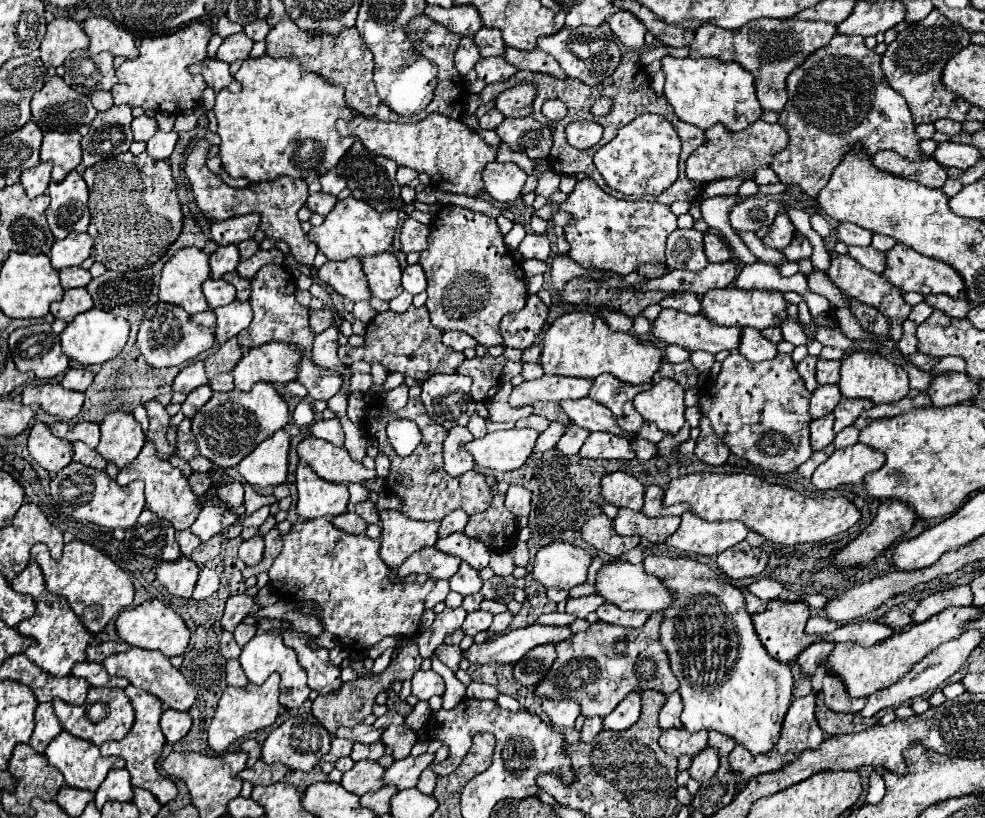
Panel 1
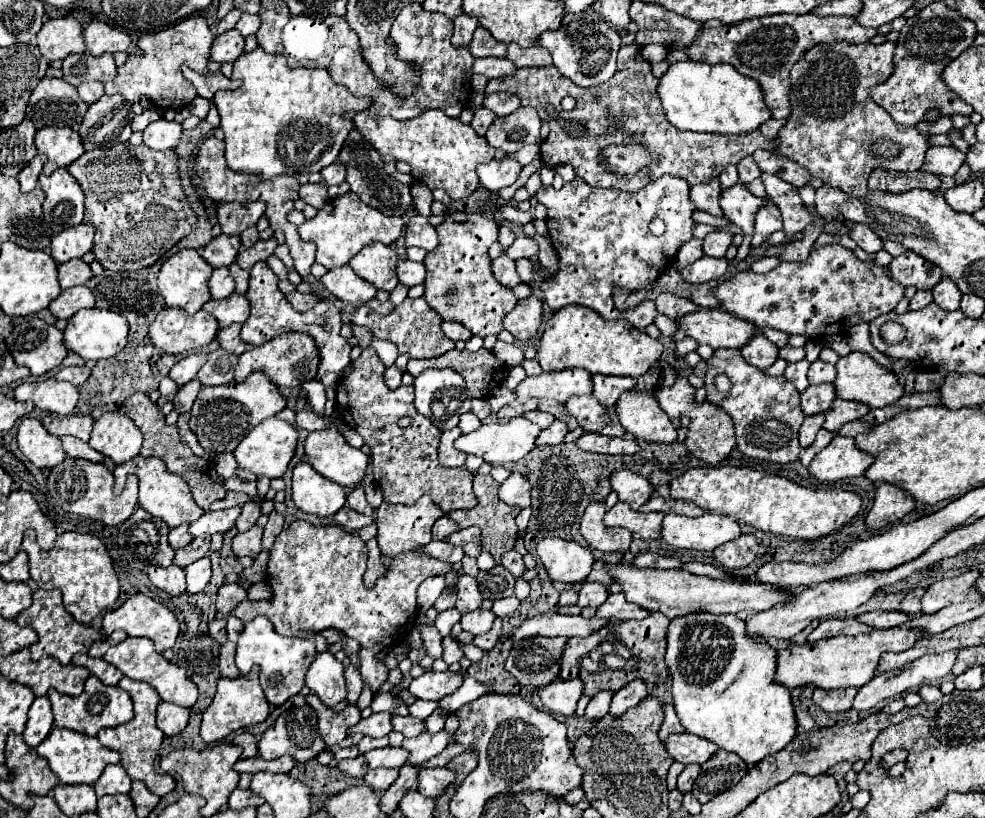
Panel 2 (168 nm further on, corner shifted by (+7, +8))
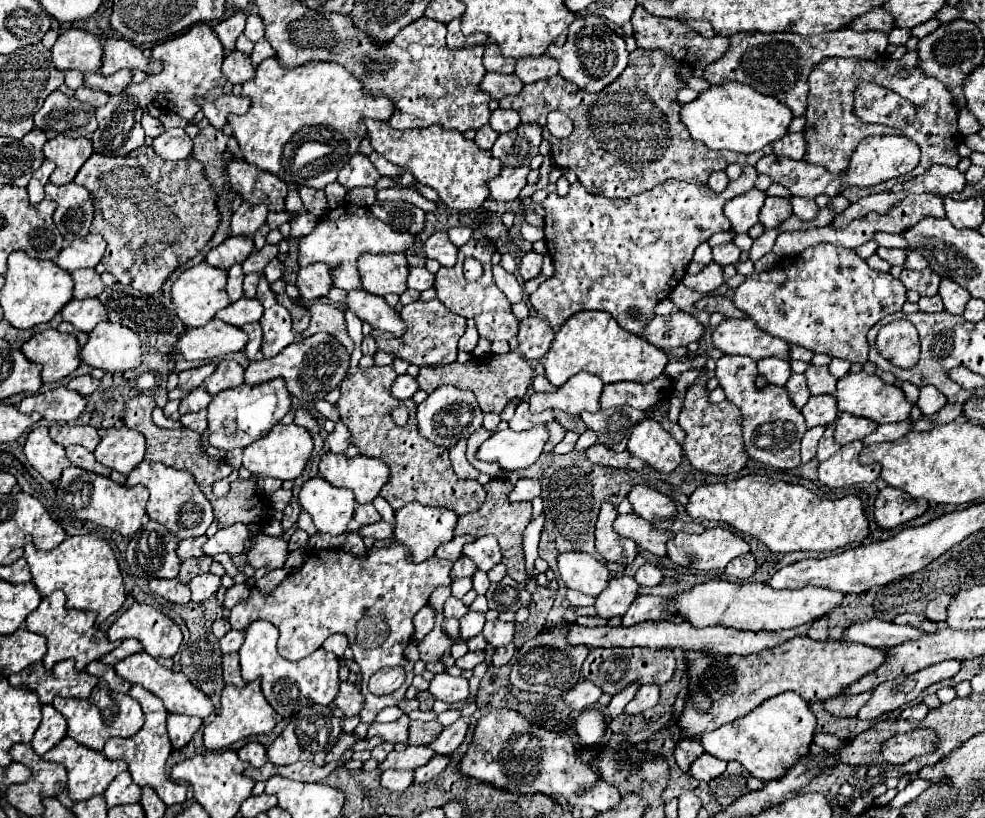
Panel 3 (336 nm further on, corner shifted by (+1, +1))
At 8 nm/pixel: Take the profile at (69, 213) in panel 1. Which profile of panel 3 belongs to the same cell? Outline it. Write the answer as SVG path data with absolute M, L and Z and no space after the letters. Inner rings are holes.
M78 183L66 185L46 185L46 199L58 203L54 213L54 223L66 241L74 241L86 237L94 219L94 205L88 189Z

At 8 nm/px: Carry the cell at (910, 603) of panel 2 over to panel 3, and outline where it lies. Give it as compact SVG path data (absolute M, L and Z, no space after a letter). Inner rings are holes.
M938 595L936 599L932 599L926 607L926 617L930 621L936 621L936 623L946 621L946 609L950 605L950 599L952 599L950 595Z

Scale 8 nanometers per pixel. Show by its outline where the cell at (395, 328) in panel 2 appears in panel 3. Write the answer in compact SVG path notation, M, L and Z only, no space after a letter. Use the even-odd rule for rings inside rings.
M438 299L414 301L410 305L404 305L402 319L406 321L406 327L408 327L404 337L390 337L390 333L382 333L380 329L372 331L372 337L376 339L382 351L392 353L394 357L404 359L406 363L414 363L418 367L436 367L436 365L448 365L456 361L458 339L466 331L466 319L450 313Z

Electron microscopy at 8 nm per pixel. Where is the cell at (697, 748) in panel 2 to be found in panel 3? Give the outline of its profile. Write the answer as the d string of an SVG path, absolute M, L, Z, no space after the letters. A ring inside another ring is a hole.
M708 753L698 757L698 761L694 761L694 765L690 767L690 775L698 781L712 781L724 771L726 771L726 761L720 761Z

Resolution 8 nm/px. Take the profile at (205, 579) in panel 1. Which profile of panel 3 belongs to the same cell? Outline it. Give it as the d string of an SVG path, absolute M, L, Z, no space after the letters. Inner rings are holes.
M202 573L198 577L194 577L188 583L190 591L192 591L192 601L206 601L210 595L214 595L220 587L220 577L212 575L212 573Z

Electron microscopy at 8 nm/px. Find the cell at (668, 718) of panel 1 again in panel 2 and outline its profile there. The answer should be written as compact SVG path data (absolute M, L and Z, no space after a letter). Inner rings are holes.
M666 704L664 706L664 722L660 726L660 740L664 742L664 738L672 732L684 732L678 716L676 716L676 710L674 710L674 704Z

